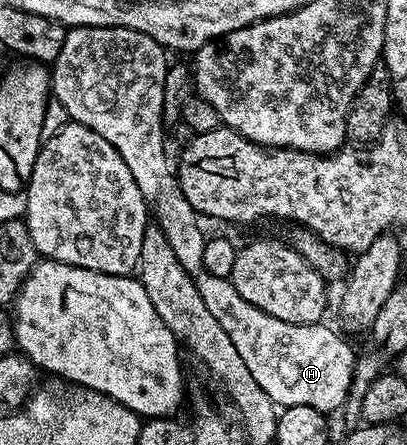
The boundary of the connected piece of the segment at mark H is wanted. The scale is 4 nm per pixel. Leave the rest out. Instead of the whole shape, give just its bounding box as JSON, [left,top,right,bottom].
[51,28,355,414]

